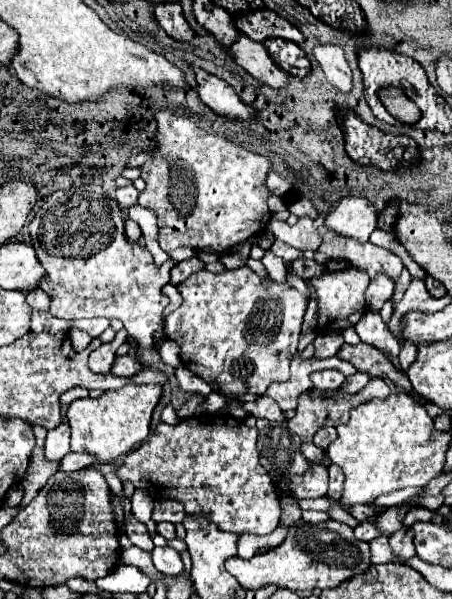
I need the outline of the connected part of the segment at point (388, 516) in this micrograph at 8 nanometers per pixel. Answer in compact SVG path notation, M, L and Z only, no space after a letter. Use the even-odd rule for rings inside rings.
M403 503L403 505L393 505L393 507L387 507L377 519L375 519L375 527L379 529L379 533L381 535L393 535L395 531L399 531L403 525L403 517L405 517L405 513L411 509L411 507L415 507L415 505L411 505L411 503Z

